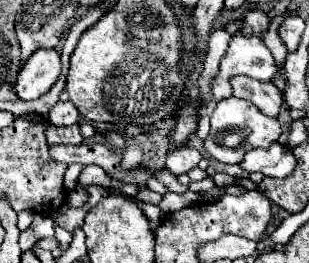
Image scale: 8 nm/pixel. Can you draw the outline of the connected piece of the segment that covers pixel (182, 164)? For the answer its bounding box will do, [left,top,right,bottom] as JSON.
[166,145,202,175]

